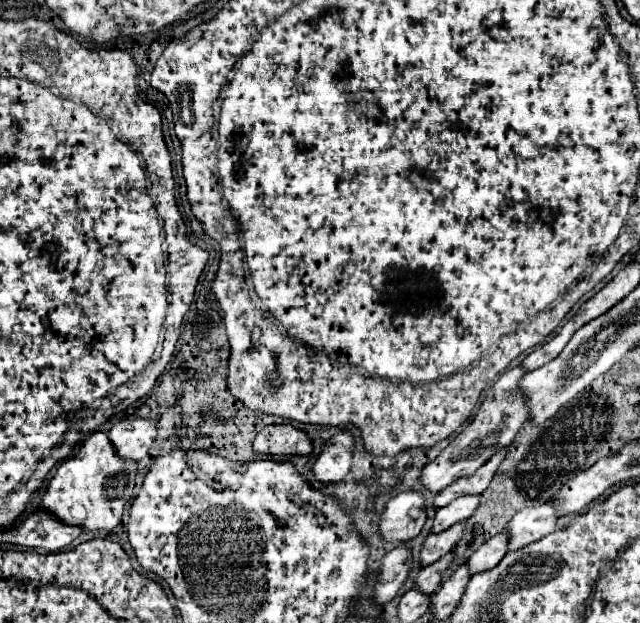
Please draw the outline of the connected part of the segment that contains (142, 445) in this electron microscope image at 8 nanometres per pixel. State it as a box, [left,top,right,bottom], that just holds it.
[108,417,158,463]

